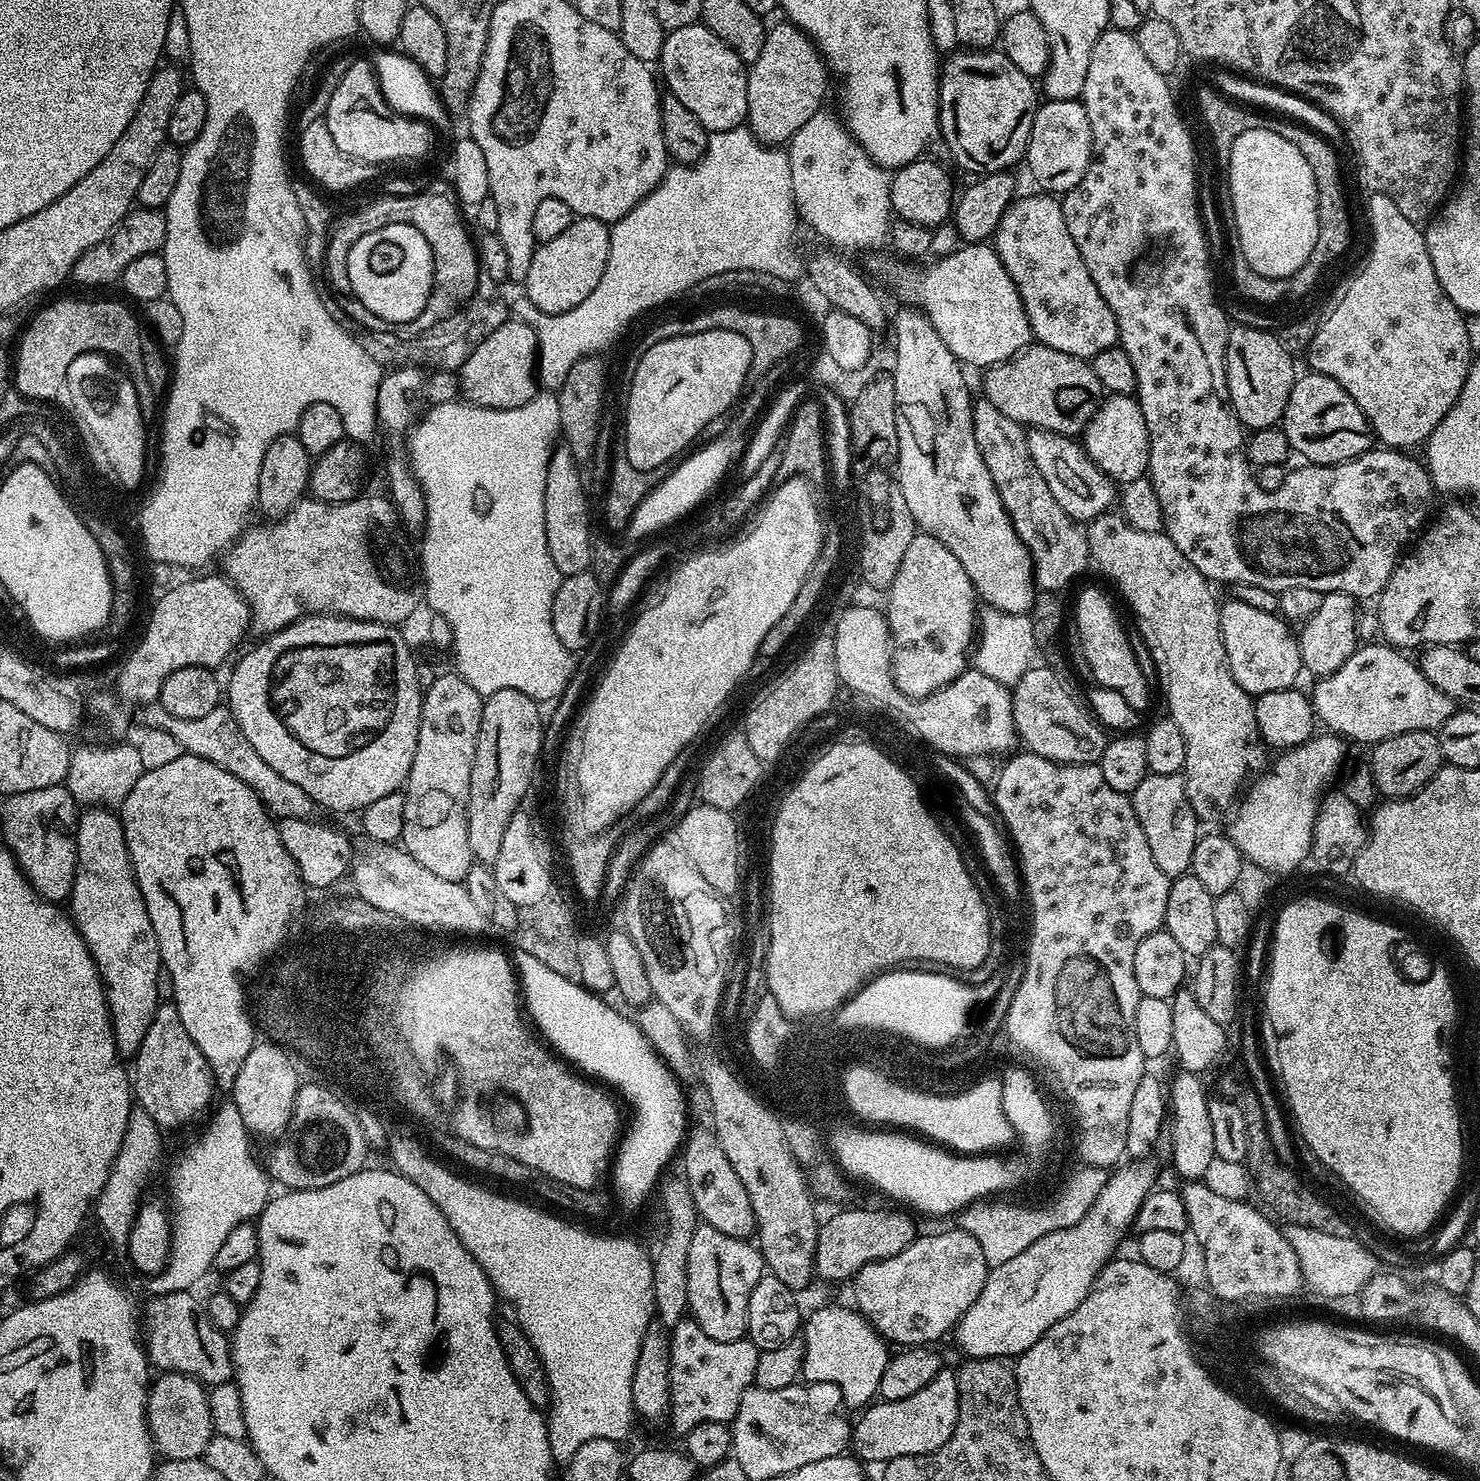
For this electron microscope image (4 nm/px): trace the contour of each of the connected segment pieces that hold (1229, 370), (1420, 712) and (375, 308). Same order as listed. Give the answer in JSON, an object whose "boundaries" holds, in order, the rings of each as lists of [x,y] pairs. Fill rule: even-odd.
{"boundaries":[[[[1236,327],[1229,331],[1224,355],[1228,400],[1245,429],[1275,428],[1283,421],[1290,390],[1298,379],[1292,360],[1293,353],[1282,350],[1282,342],[1275,331]]],[[[1368,642],[1363,646],[1357,647],[1354,654],[1350,654],[1350,658],[1346,658],[1346,662],[1342,662],[1342,666],[1338,666],[1338,670],[1334,670],[1332,676],[1322,676],[1315,681],[1316,684],[1313,688],[1310,688],[1310,699],[1312,702],[1312,708],[1316,712],[1317,721],[1321,725],[1324,724],[1329,733],[1335,734],[1345,741],[1351,742],[1351,740],[1357,740],[1360,744],[1368,744],[1367,746],[1375,746],[1382,743],[1386,738],[1394,738],[1394,734],[1406,734],[1407,732],[1413,732],[1414,730],[1422,730],[1423,732],[1436,732],[1446,722],[1446,718],[1450,718],[1452,713],[1457,711],[1457,701],[1451,700],[1446,694],[1442,694],[1440,690],[1429,682],[1427,678],[1422,674],[1419,663],[1415,659],[1407,660],[1405,653],[1399,648],[1392,647],[1387,642]]],[[[390,225],[359,238],[350,250],[346,284],[369,313],[389,326],[417,318],[430,298],[432,288],[430,246],[413,225]]]]}

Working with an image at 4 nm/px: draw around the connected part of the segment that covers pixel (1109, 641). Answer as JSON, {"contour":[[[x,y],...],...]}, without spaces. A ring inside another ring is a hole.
{"contour":[[[1084,588],[1077,594],[1076,636],[1080,639],[1080,652],[1084,655],[1084,664],[1088,667],[1089,674],[1096,679],[1095,683],[1101,688],[1122,694],[1127,705],[1132,706],[1139,714],[1146,713],[1145,711],[1148,708],[1148,680],[1144,677],[1143,670],[1140,669],[1140,660],[1136,657],[1136,652],[1132,649],[1127,634],[1124,633],[1124,624],[1120,621],[1120,616],[1116,613],[1116,608],[1106,593],[1099,592],[1096,588]]]}

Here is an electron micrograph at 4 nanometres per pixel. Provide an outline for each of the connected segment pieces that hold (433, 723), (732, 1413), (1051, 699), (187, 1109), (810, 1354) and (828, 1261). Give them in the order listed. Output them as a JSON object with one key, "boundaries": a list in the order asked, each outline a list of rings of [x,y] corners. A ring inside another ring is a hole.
{"boundaries":[[[[451,674],[452,676],[437,675],[434,686],[430,690],[422,693],[420,701],[420,725],[418,726],[418,746],[414,750],[414,762],[410,766],[410,774],[406,781],[404,793],[404,835],[402,837],[402,847],[404,851],[411,854],[415,860],[422,862],[422,866],[426,866],[426,870],[438,874],[438,878],[446,878],[447,880],[459,880],[464,882],[467,878],[467,872],[474,863],[472,859],[472,851],[470,850],[470,838],[466,835],[466,826],[468,825],[468,799],[470,798],[470,770],[474,762],[474,750],[476,749],[476,739],[480,733],[482,726],[482,710],[484,709],[484,700],[478,690],[474,690],[474,686],[470,686],[470,682],[466,682],[464,677],[459,674]]],[[[683,1318],[670,1328],[670,1421],[677,1437],[682,1438],[698,1422],[728,1424],[738,1414],[742,1394],[753,1387],[760,1349],[747,1338],[718,1342],[711,1340],[696,1321]]],[[[1033,666],[1011,689],[1012,717],[1019,743],[1035,756],[1059,764],[1095,764],[1100,761],[1106,743],[1105,729],[1068,693],[1060,681],[1061,673],[1047,666]]],[[[157,1003],[156,1013],[146,1030],[146,1038],[142,1038],[142,1046],[138,1046],[134,1063],[136,1065],[131,1065],[130,1068],[130,1083],[135,1103],[139,1111],[147,1114],[161,1129],[180,1128],[183,1124],[198,1119],[207,1110],[208,1103],[212,1100],[212,1084],[214,1085],[212,1068],[202,1050],[194,1046],[190,1034],[186,1034],[182,1026],[182,1014],[178,1014],[175,1003]]],[[[832,1304],[829,1308],[816,1308],[812,1313],[807,1313],[802,1324],[802,1339],[804,1341],[804,1367],[803,1375],[812,1382],[830,1382],[838,1386],[841,1401],[856,1410],[863,1409],[879,1393],[882,1382],[882,1370],[886,1370],[890,1359],[889,1345],[883,1336],[860,1315],[859,1311],[851,1307],[839,1308]]],[[[842,1208],[819,1225],[816,1236],[814,1270],[826,1280],[847,1281],[858,1269],[872,1261],[885,1260],[901,1253],[916,1238],[909,1213],[876,1208]]]]}

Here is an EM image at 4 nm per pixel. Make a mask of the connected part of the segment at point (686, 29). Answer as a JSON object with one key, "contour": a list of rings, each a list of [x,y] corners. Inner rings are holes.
{"contour":[[[702,22],[682,26],[682,30],[674,30],[664,37],[662,54],[658,61],[659,75],[662,80],[664,75],[664,80],[668,83],[667,91],[672,92],[674,98],[678,98],[678,102],[682,102],[682,106],[686,106],[686,110],[690,110],[690,114],[694,114],[694,118],[698,118],[698,122],[702,122],[702,126],[710,134],[734,130],[747,121],[748,71],[738,54],[734,54],[734,50],[730,50],[730,46],[726,46],[726,42],[722,42],[722,38],[718,38],[718,34],[714,34]]]}

